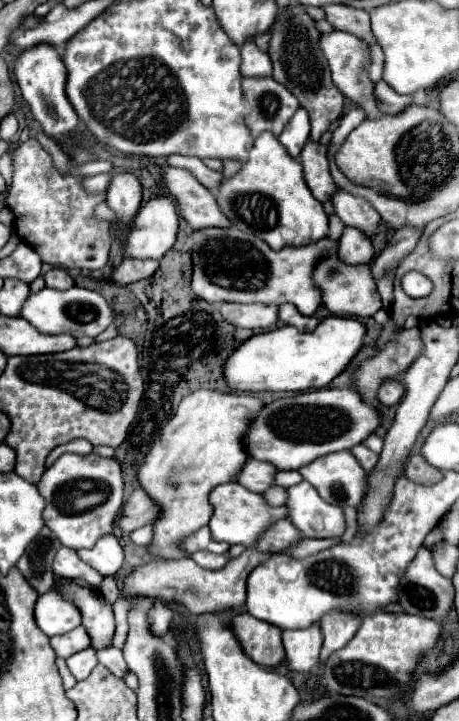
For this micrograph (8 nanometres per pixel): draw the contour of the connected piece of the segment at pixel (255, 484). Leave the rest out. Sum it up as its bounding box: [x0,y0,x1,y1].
[237,460,279,492]

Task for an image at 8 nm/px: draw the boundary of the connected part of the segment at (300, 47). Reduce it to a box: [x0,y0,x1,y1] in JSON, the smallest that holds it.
[269,4,345,142]

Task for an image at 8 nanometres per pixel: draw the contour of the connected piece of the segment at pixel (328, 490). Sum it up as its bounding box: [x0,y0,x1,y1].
[299,452,367,506]

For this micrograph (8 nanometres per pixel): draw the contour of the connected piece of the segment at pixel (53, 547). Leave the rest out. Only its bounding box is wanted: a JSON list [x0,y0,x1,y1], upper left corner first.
[17,528,61,594]

